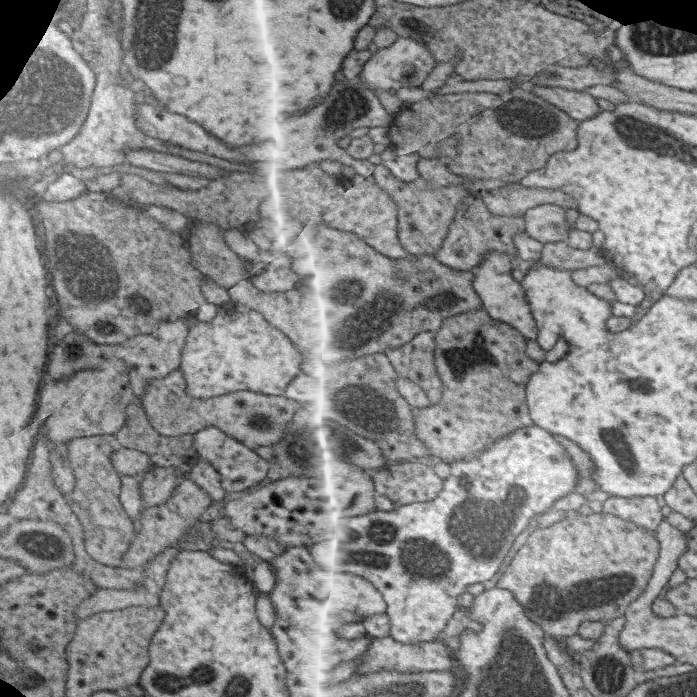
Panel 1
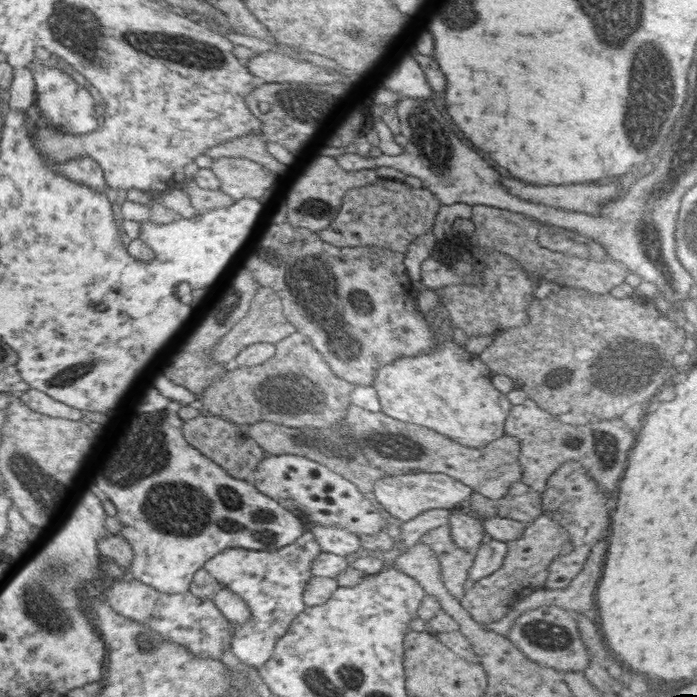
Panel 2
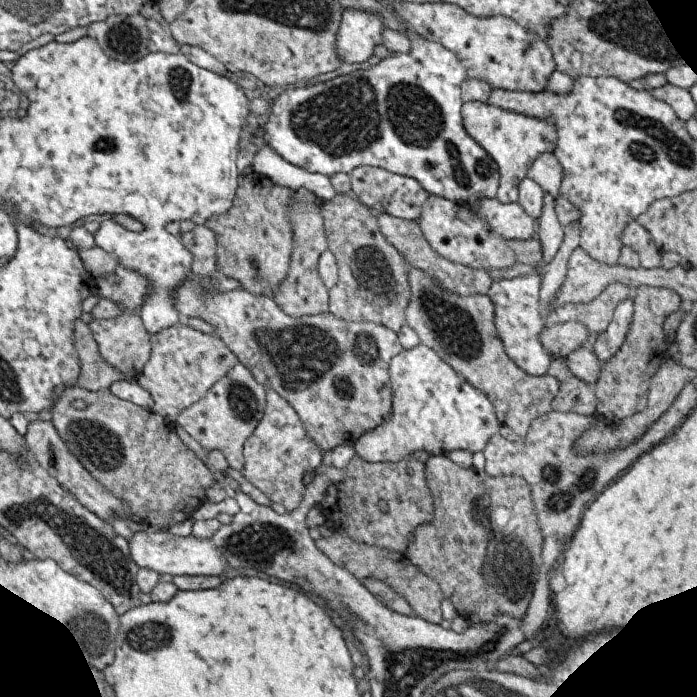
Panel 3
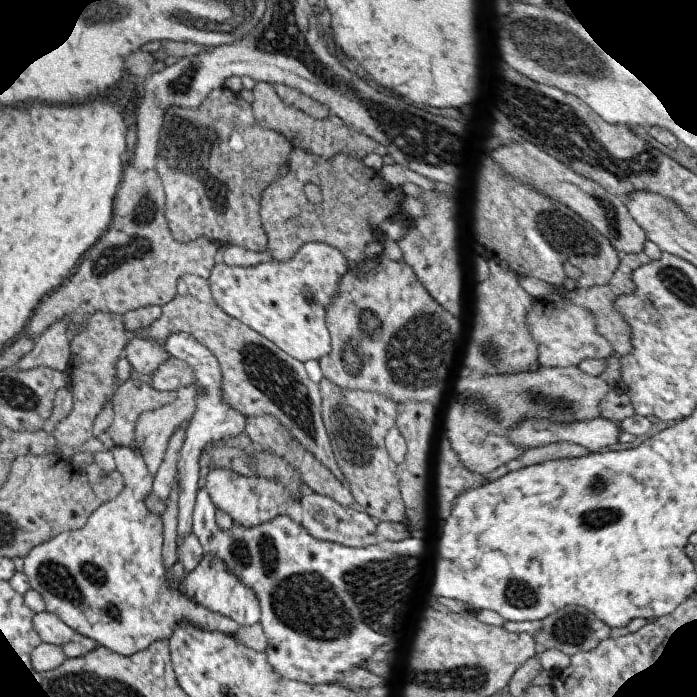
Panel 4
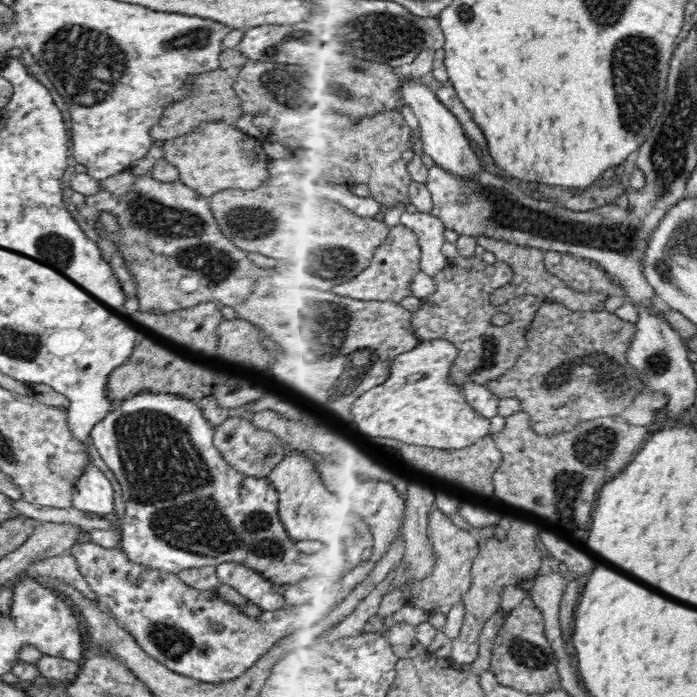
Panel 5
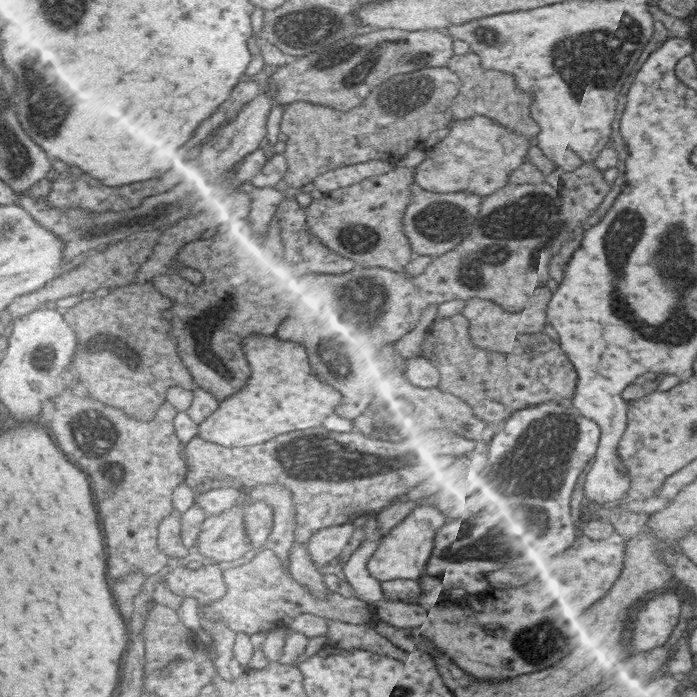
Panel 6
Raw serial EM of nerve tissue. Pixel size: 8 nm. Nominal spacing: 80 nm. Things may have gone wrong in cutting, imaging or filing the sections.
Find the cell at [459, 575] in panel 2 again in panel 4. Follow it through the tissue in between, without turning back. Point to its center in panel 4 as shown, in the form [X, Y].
[136, 399]

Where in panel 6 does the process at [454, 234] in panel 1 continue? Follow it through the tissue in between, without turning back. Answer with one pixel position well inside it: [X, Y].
[436, 223]

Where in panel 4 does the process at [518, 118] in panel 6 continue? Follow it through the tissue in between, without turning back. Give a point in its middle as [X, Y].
[596, 301]

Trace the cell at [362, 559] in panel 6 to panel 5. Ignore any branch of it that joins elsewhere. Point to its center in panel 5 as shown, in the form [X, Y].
[183, 509]

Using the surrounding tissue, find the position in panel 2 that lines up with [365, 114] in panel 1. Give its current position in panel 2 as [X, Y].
[398, 113]

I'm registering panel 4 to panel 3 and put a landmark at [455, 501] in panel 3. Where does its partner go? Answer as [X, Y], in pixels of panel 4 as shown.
[239, 210]

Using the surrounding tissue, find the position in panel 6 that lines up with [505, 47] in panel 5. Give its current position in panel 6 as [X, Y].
[178, 48]

